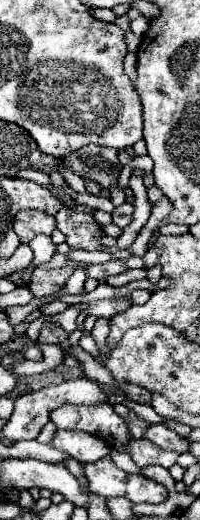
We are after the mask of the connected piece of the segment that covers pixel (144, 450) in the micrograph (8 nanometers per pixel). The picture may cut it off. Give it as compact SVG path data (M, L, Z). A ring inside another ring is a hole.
M131 438L125 444L125 452L133 458L133 462L139 468L147 468L147 466L153 466L153 464L159 464L163 468L171 468L177 462L177 458L179 458L179 452L163 450L163 448L155 446L153 442L145 440L145 438L141 438L141 440Z

